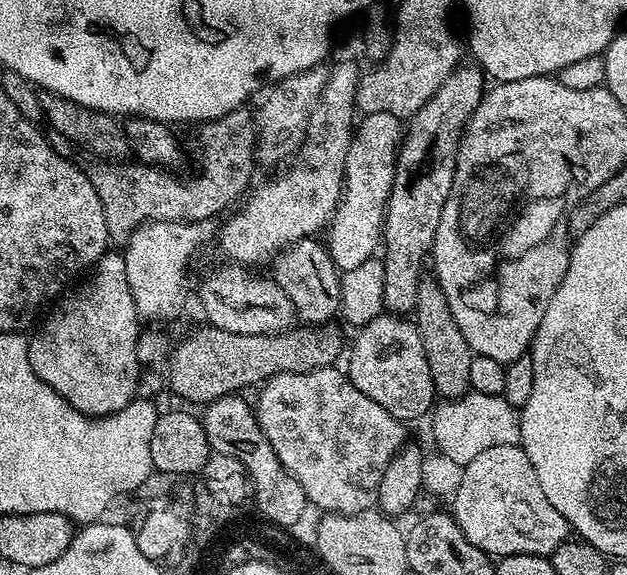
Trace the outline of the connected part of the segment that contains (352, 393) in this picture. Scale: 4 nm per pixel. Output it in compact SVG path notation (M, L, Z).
M332 366L321 367L315 371L305 371L304 373L274 375L261 384L260 390L257 392L257 394L259 393L258 403L253 404L253 409L255 417L258 418L260 429L264 431L264 437L268 437L268 445L272 445L276 457L280 457L280 465L284 465L284 469L288 469L288 473L292 473L292 477L296 477L296 481L300 481L300 489L304 489L307 500L318 506L323 513L353 515L363 506L362 498L369 491L370 494L377 492L378 482L384 477L384 469L388 469L392 457L404 446L408 436L406 436L405 429L402 428L405 427L403 420L392 417L392 413L388 413L388 409L376 405L376 401L372 401L372 397L364 397L364 393L360 393L360 389L356 389L356 385L350 380L349 374L345 370L338 370L337 366Z

